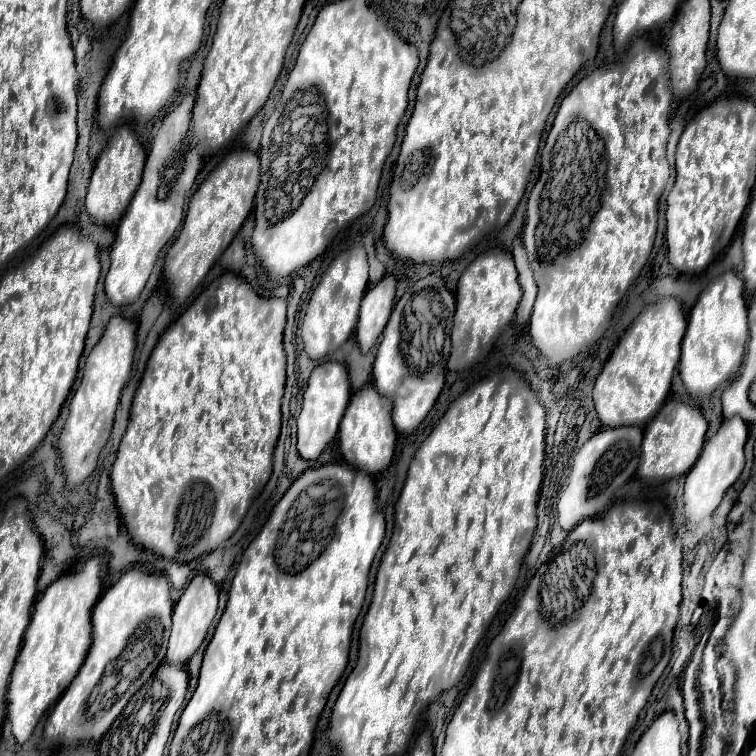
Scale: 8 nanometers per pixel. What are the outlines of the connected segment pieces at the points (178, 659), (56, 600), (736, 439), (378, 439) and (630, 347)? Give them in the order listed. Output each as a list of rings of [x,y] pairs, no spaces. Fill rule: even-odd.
[[[199,573],[197,577],[193,577],[193,581],[189,583],[189,587],[185,589],[185,593],[181,595],[181,599],[177,601],[177,605],[173,609],[173,629],[171,629],[171,637],[169,637],[169,649],[165,655],[165,663],[185,665],[195,655],[195,651],[205,641],[207,631],[213,623],[213,617],[217,613],[217,601],[219,601],[219,589],[209,579],[209,575]]]
[[[99,557],[89,559],[83,571],[53,581],[35,603],[7,691],[7,717],[13,725],[17,743],[25,743],[31,737],[41,715],[57,703],[87,657],[91,647],[91,609],[101,593],[99,567]]]
[[[739,417],[725,419],[721,429],[705,443],[697,463],[689,471],[683,489],[683,515],[687,527],[697,527],[703,519],[711,517],[719,507],[725,491],[737,481],[745,467],[745,443],[747,443],[747,423]]]
[[[369,385],[351,397],[351,403],[339,427],[341,453],[349,465],[359,467],[359,471],[367,471],[367,473],[379,473],[391,465],[395,455],[395,443],[397,443],[397,431],[391,421],[391,407],[393,407],[391,399],[381,397]]]
[[[673,297],[647,305],[631,323],[593,387],[595,409],[605,427],[645,425],[657,415],[659,407],[663,407],[667,401],[671,379],[675,367],[679,365],[681,339],[685,335],[685,329],[685,313],[681,309],[681,303]]]

